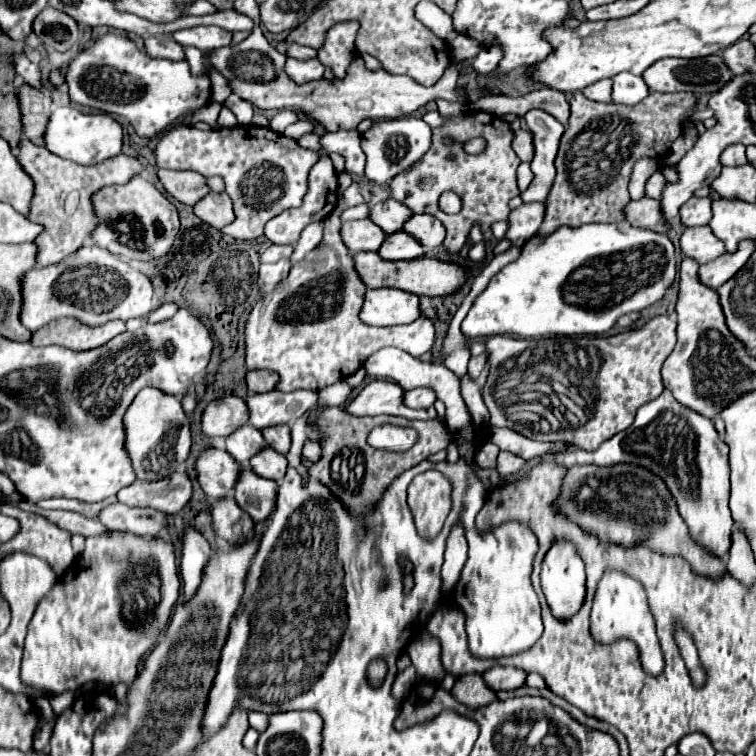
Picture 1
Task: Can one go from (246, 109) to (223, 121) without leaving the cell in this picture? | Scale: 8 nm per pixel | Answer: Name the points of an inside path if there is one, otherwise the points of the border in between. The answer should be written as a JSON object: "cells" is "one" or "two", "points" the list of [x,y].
{"cells":"two","points":[[222,105],[233,111],[239,124]]}

